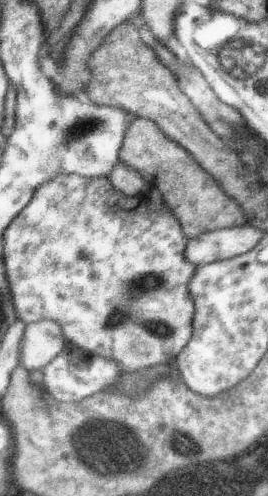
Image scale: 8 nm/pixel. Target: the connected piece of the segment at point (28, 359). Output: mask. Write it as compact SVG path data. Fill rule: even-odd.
M43 319L26 325L20 347L20 366L28 372L42 372L68 345L62 328L55 321Z

